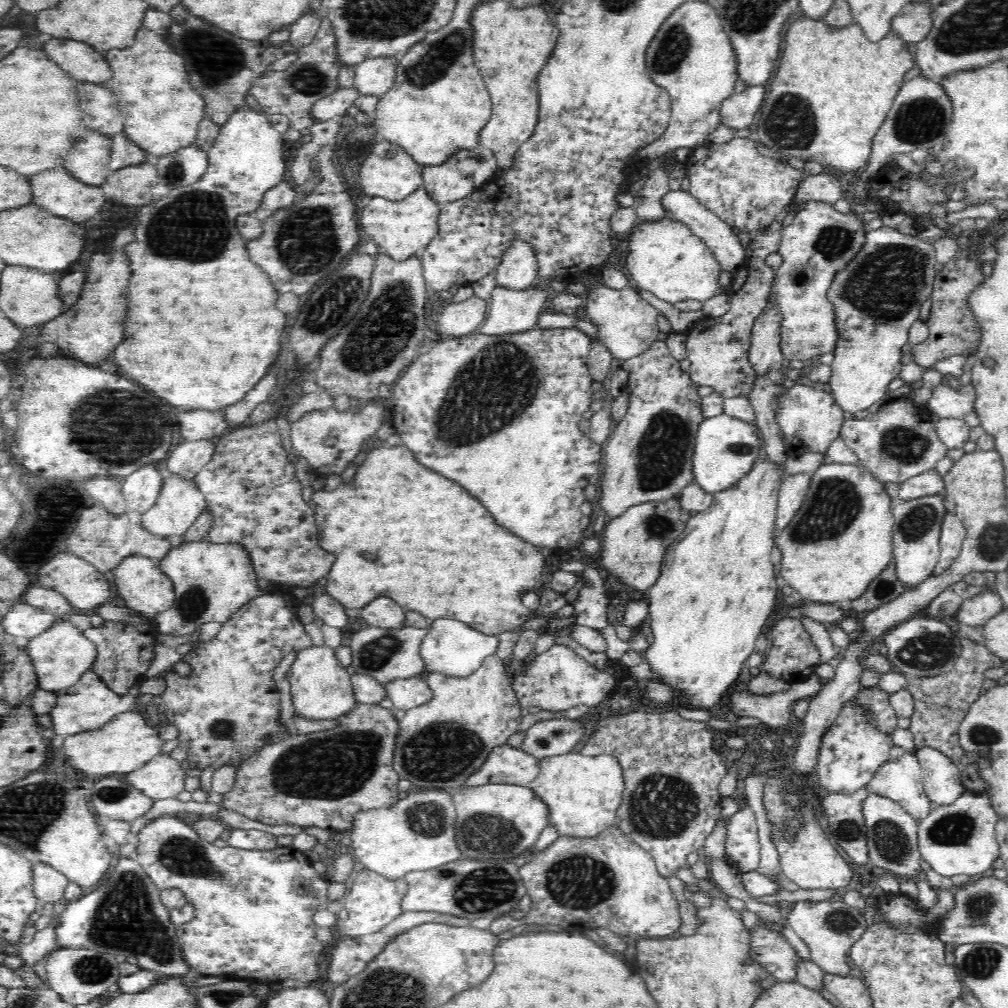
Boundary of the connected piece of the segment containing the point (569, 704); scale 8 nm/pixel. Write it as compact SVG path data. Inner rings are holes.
M557 642L546 652L532 653L522 664L522 673L512 676L511 687L517 698L519 708L540 708L557 714L559 711L571 711L578 705L596 709L601 702L609 698L618 684L609 663L604 669L596 668L570 647Z

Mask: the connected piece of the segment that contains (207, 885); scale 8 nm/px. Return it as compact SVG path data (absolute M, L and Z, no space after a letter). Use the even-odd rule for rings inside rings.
M164 815L151 820L150 823L140 829L137 839L137 861L144 867L152 882L163 891L166 889L179 890L185 902L191 904L191 907L194 908L194 918L190 922L176 927L176 937L178 937L178 942L180 942L180 953L182 954L184 963L186 963L186 967L190 969L188 972L190 978L194 978L197 975L224 975L229 976L229 978L266 980L266 984L276 984L278 980L282 981L286 978L293 978L294 980L300 981L303 986L313 984L314 980L320 978L320 963L323 961L323 956L321 955L325 955L326 958L331 943L321 942L315 938L315 930L317 927L314 921L312 921L312 917L326 904L328 885L330 882L323 880L314 868L312 868L311 863L302 851L294 847L286 846L278 846L271 849L238 848L230 847L228 843L224 844L224 848L220 848L220 844L215 844L215 842L211 843L200 838L194 832L194 829L184 822L184 819L174 815Z

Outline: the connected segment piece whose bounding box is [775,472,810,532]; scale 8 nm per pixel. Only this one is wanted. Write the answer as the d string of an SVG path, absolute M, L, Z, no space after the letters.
M804 472L786 476L779 487L775 529L782 532L796 516L810 486L810 475Z

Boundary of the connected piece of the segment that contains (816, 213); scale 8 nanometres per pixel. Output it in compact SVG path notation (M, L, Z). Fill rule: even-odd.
M809 200L804 204L800 212L792 218L792 222L781 230L778 251L782 257L782 263L775 272L771 286L771 294L780 305L782 311L782 338L780 342L784 358L792 360L807 361L816 360L824 353L831 352L837 339L835 328L833 328L833 312L825 299L825 290L846 261L849 261L856 252L861 252L864 244L865 224L855 214L845 214L836 211L830 203L824 201Z

